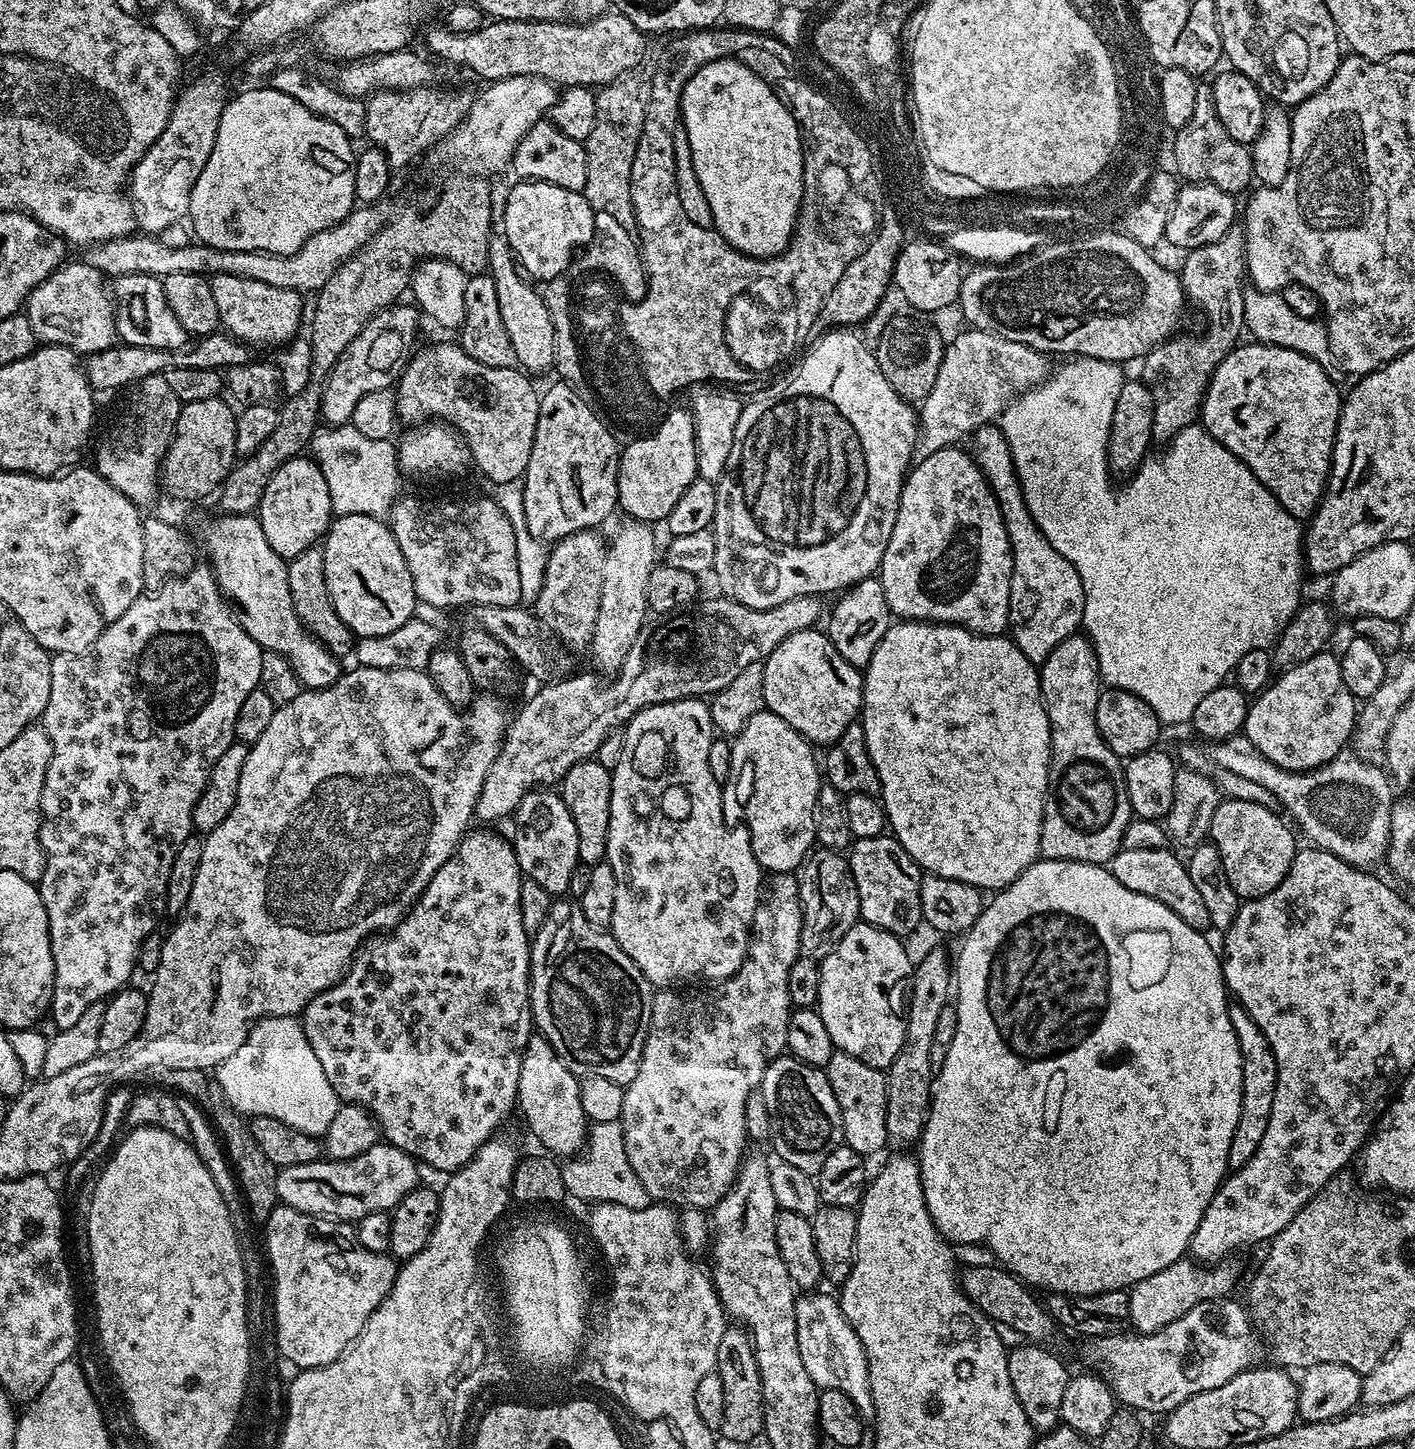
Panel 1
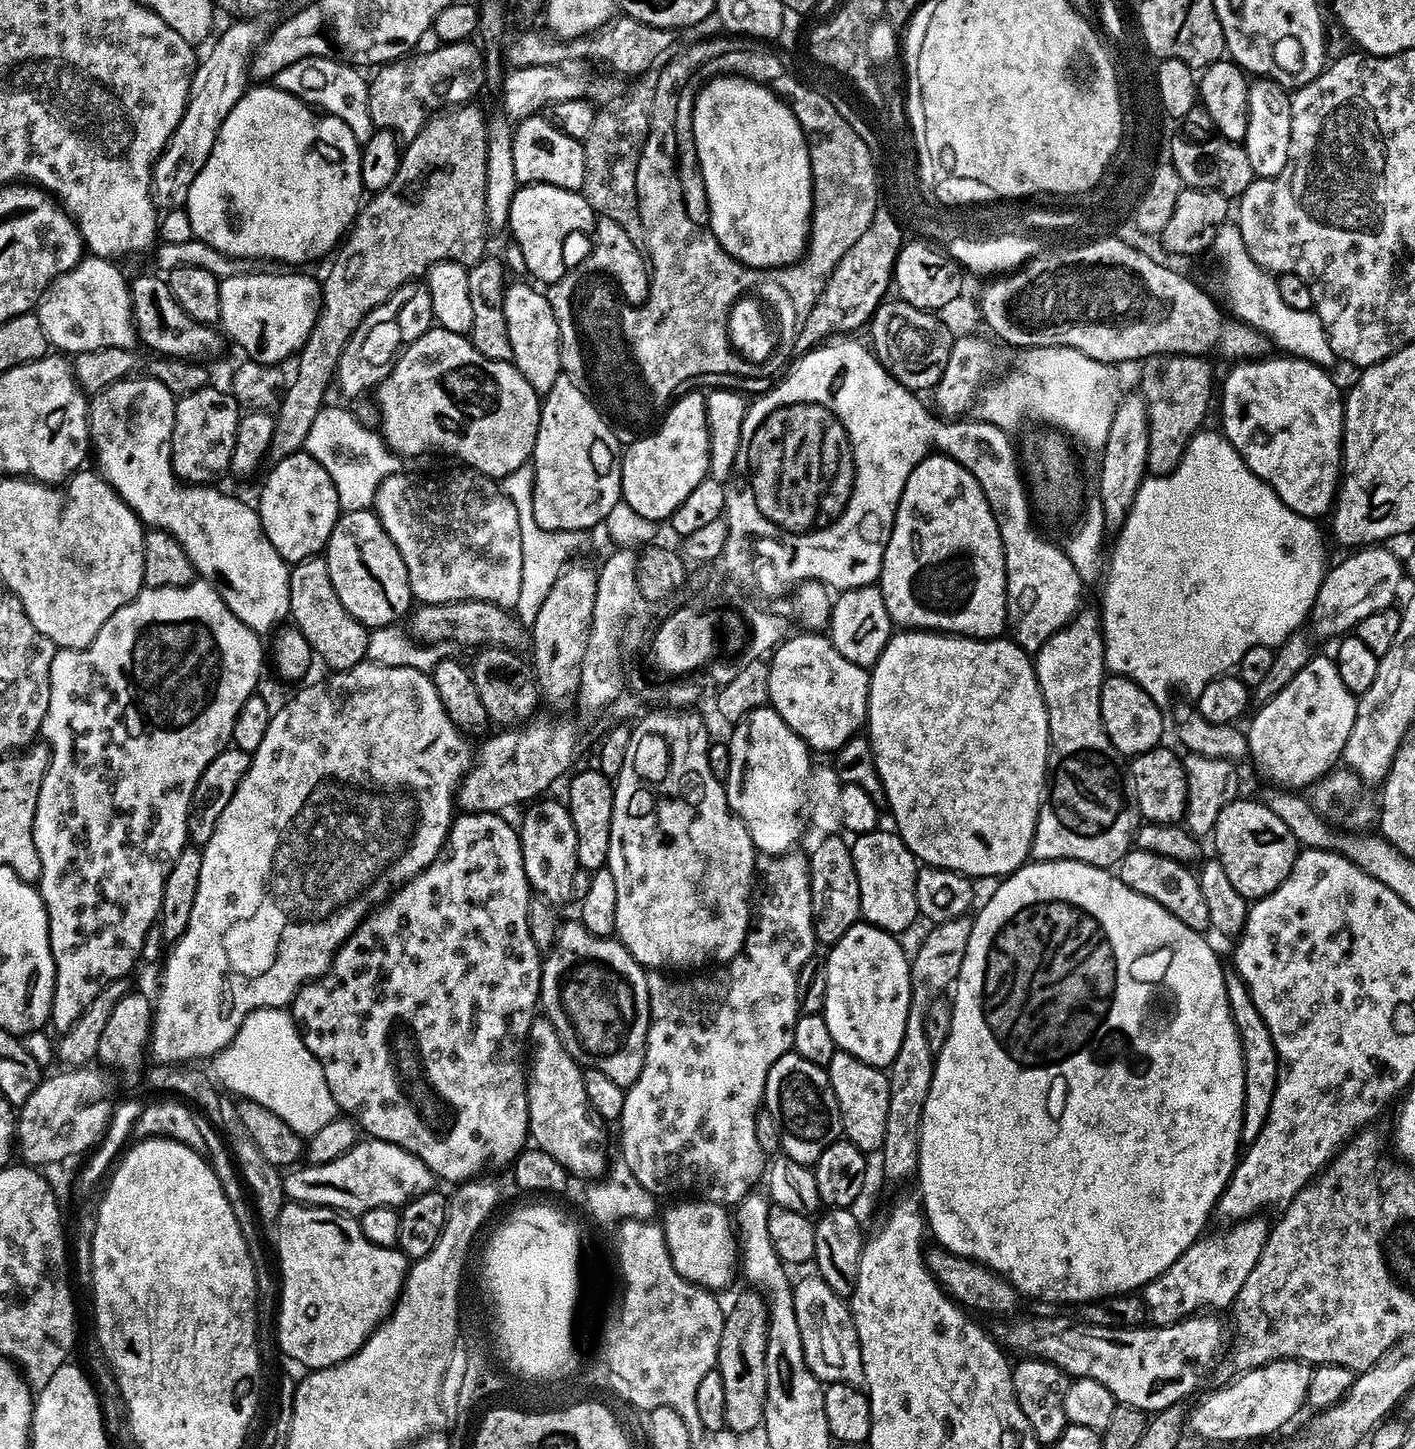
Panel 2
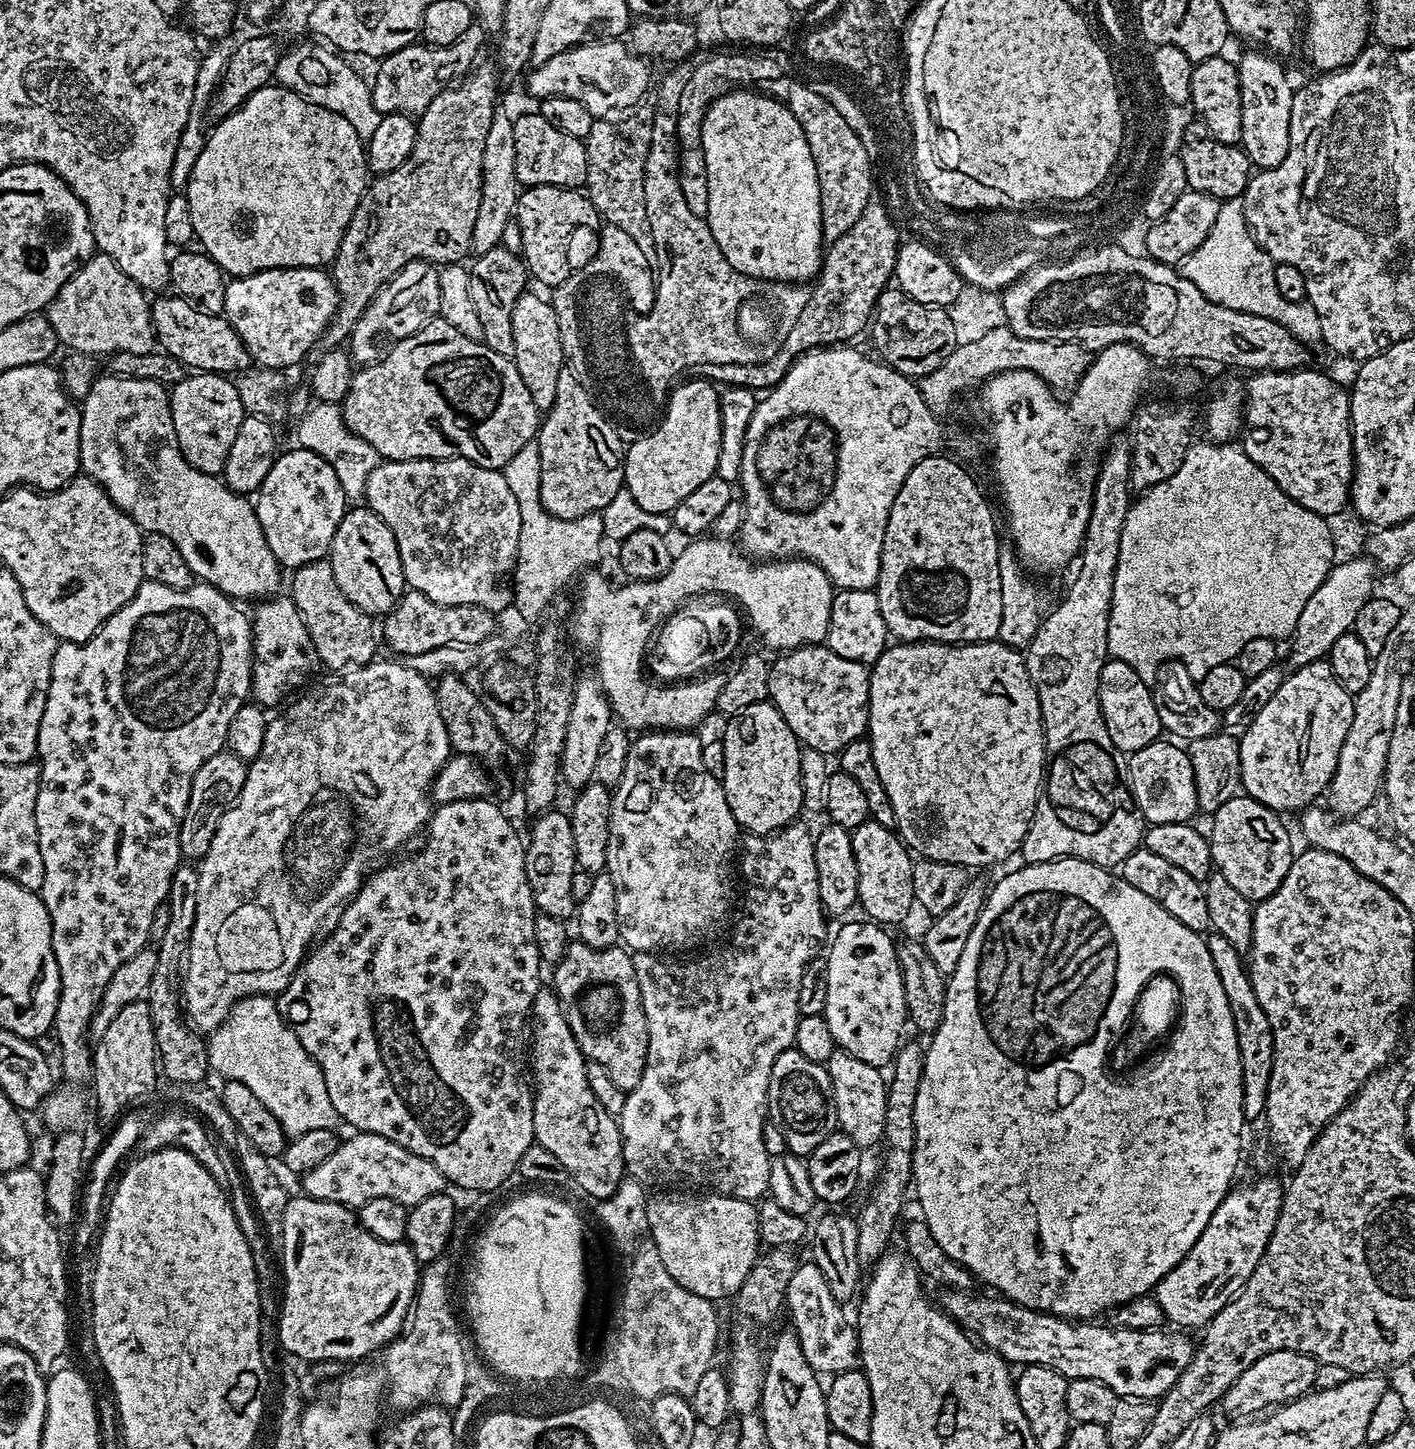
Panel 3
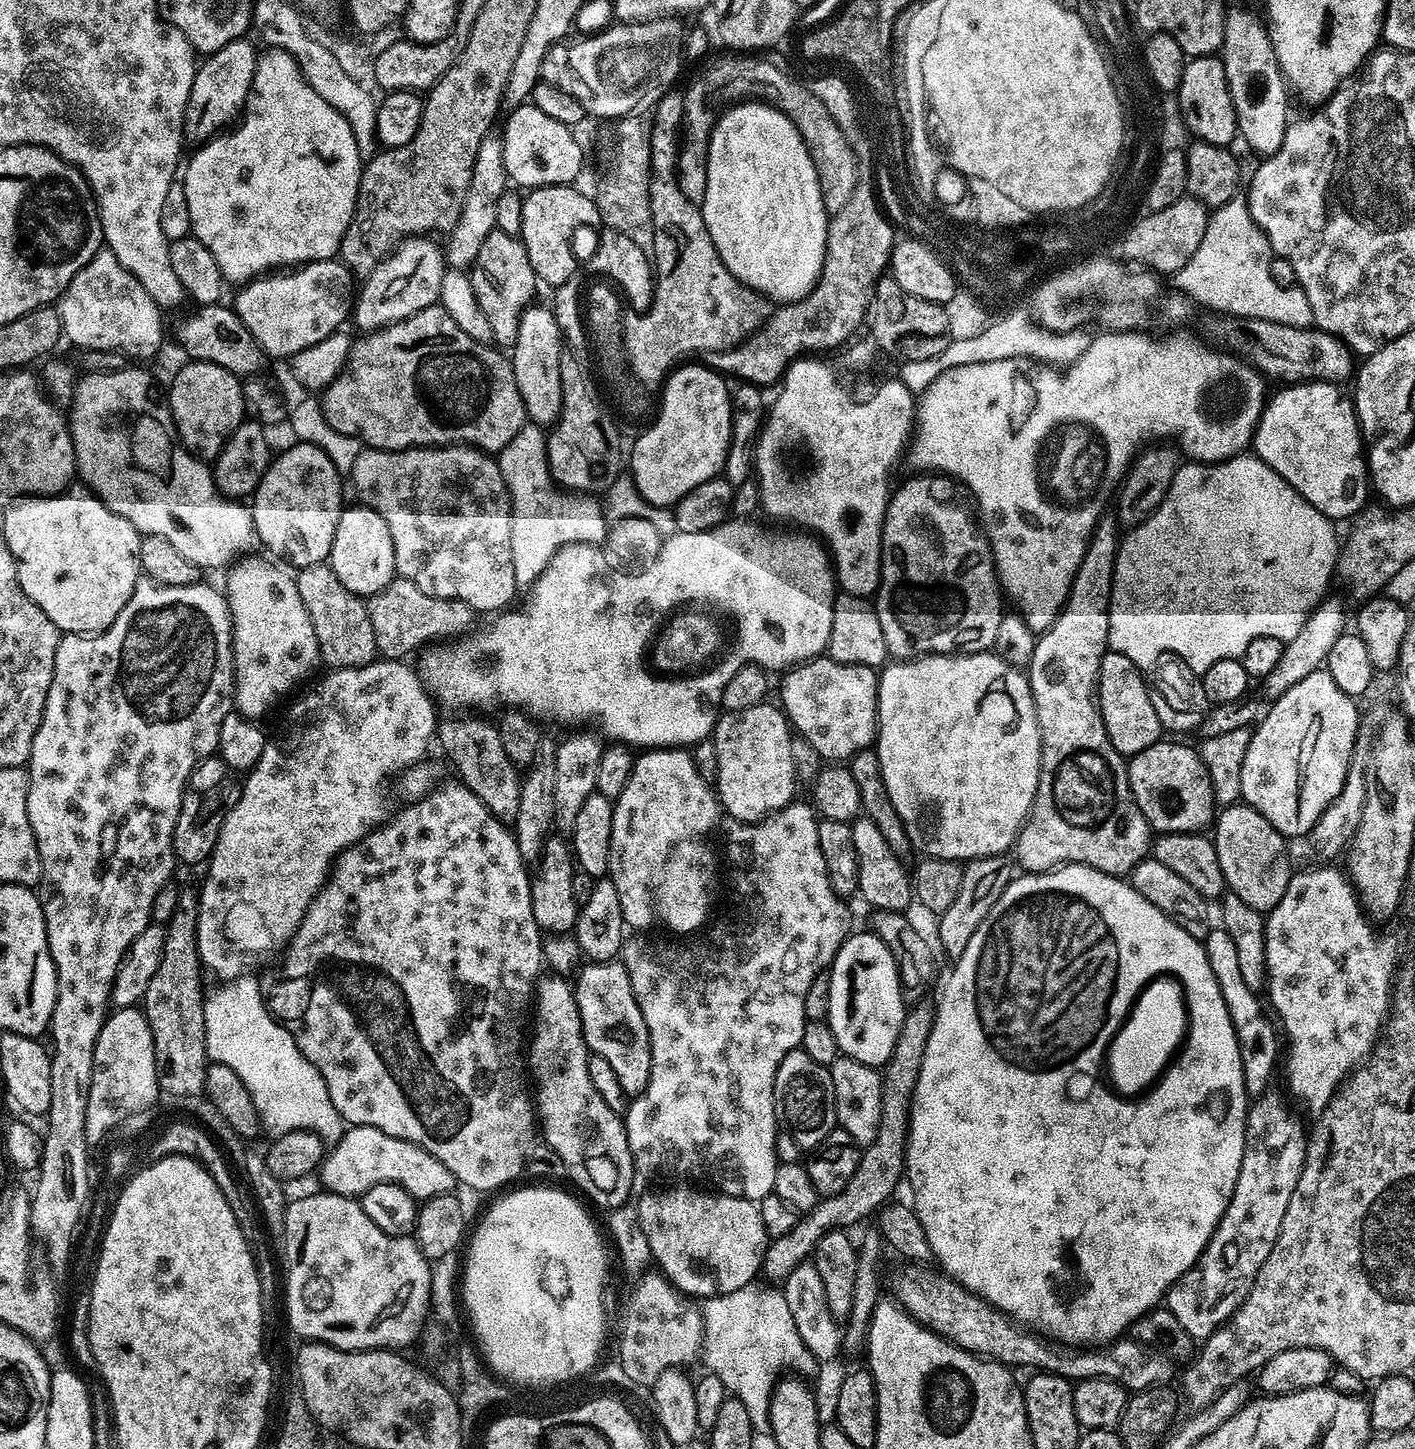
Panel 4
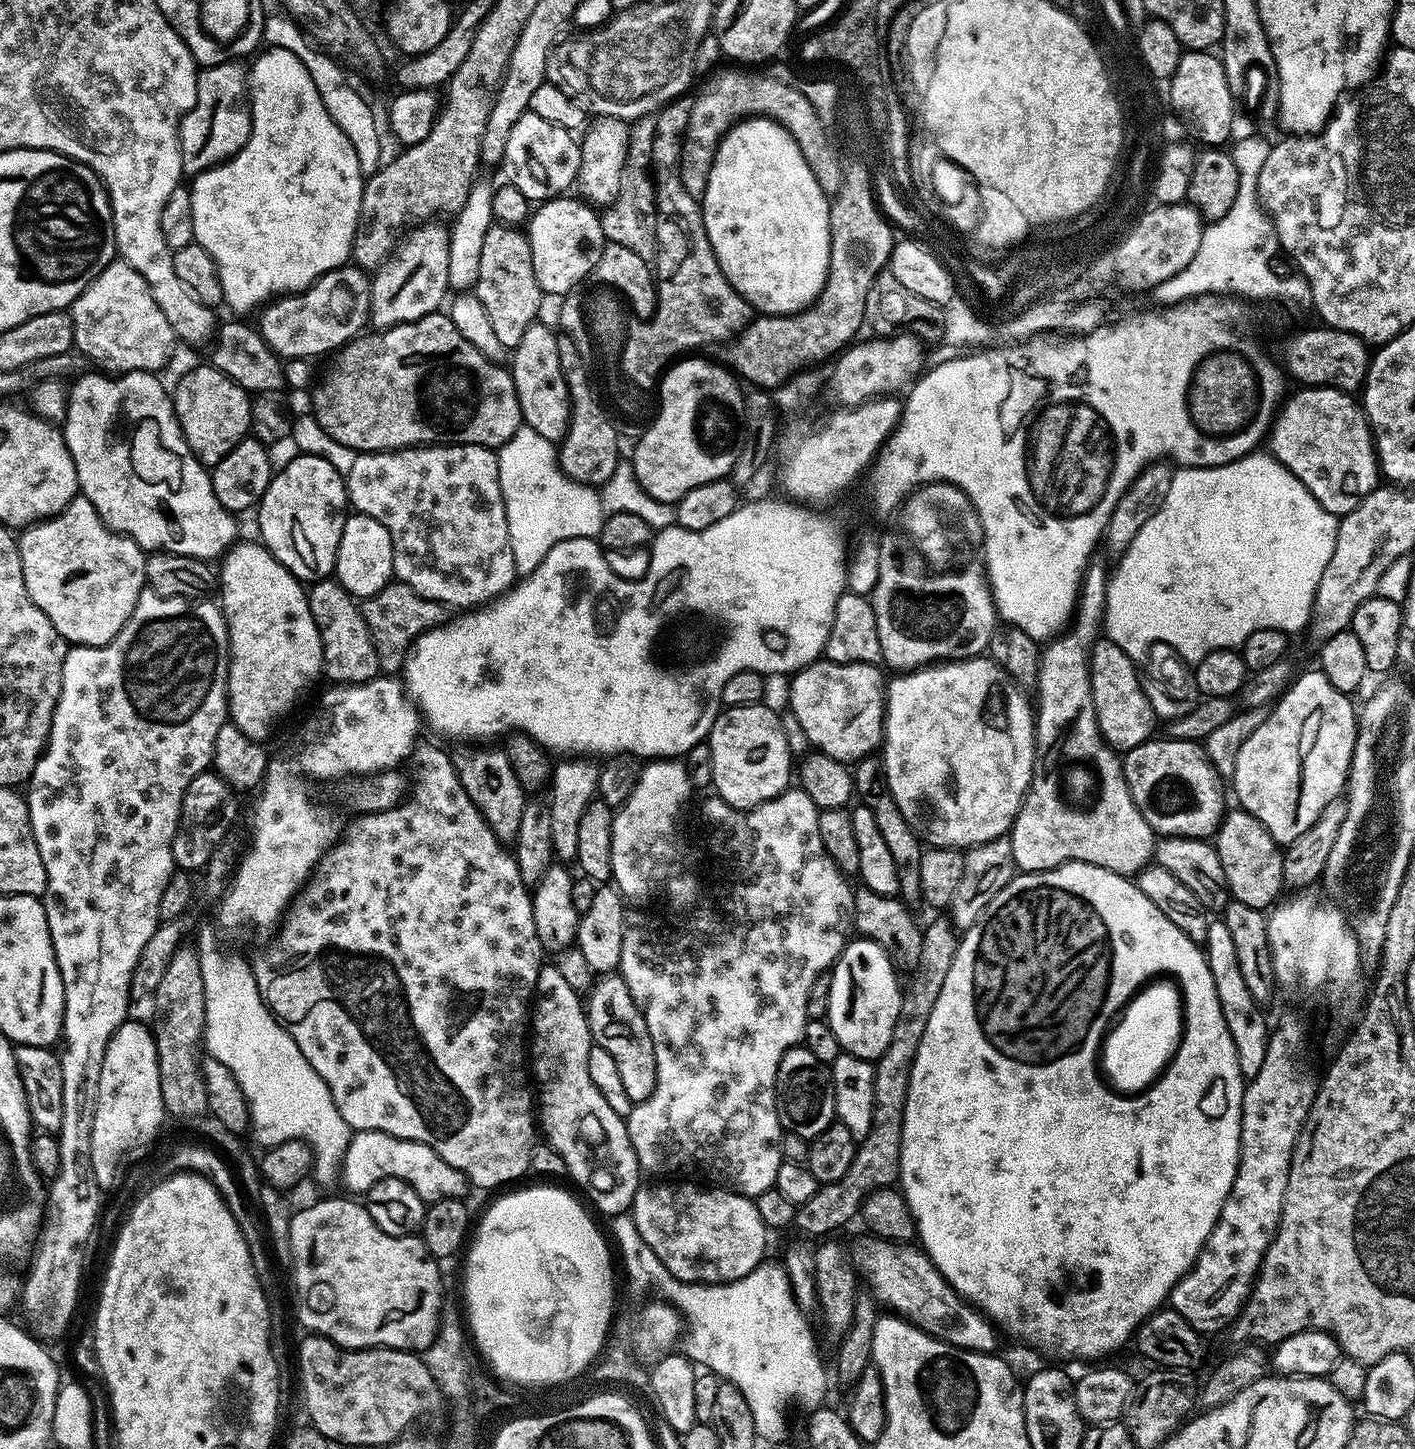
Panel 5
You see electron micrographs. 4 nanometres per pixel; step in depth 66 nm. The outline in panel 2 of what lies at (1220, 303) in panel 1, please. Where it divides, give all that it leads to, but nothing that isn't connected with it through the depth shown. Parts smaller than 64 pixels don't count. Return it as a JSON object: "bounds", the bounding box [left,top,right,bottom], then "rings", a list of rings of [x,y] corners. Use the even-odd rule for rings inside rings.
{"bounds":[1138,356,1214,476],"rings":[[[1149,356],[1147,360],[1139,365],[1140,368],[1140,385],[1138,391],[1143,396],[1146,406],[1148,407],[1148,469],[1147,471],[1153,476],[1167,476],[1178,466],[1186,446],[1192,441],[1193,436],[1205,427],[1204,415],[1208,412],[1208,403],[1214,400],[1214,384],[1212,388],[1212,368],[1208,365],[1209,361],[1202,356]]]}

